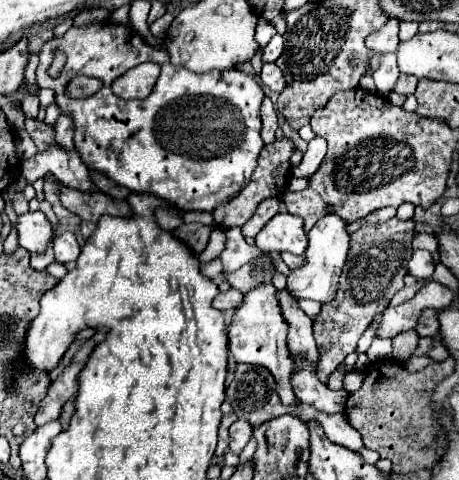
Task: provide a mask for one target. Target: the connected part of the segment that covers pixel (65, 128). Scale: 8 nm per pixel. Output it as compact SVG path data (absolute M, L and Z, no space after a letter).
M60 114L56 122L56 142L68 150L74 148L74 120L70 114Z

